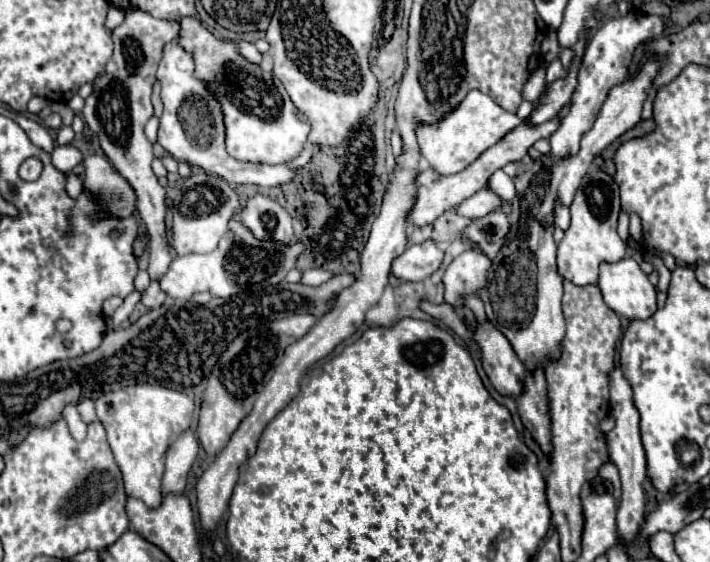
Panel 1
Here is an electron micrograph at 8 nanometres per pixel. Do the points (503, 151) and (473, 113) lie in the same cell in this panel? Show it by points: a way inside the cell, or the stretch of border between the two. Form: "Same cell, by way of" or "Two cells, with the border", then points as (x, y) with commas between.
Two cells, with the border (452, 175), (460, 173), (471, 163), (474, 163), (489, 147), (495, 145), (505, 135), (516, 129), (522, 120)

